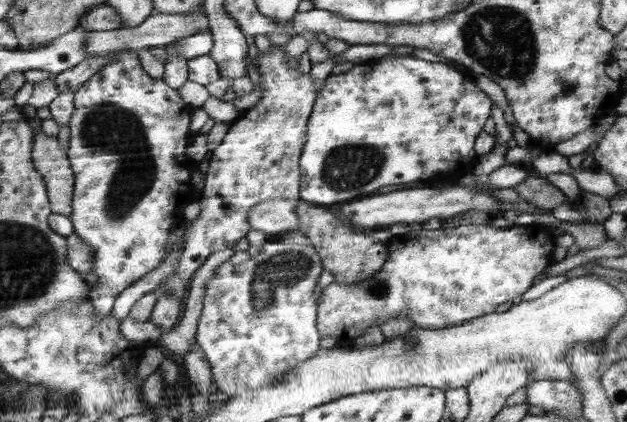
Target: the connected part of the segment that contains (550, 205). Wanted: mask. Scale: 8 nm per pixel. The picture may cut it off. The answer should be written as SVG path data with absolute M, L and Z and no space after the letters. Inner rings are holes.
M527 176L517 181L512 189L517 192L520 200L545 211L552 210L567 200L559 189L542 177Z

